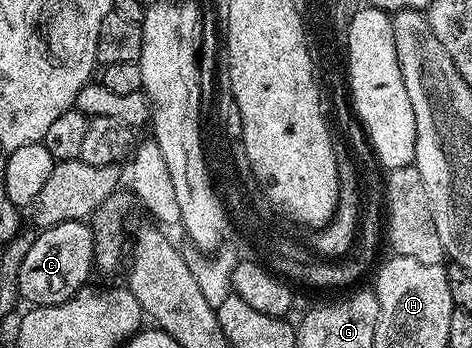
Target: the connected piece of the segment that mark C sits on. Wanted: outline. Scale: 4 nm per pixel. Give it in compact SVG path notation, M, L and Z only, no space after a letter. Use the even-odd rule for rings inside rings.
M65 221L61 225L42 228L36 234L29 253L25 253L25 261L19 266L19 293L28 304L36 307L48 307L64 303L74 297L82 287L88 286L87 279L95 267L95 232L86 222Z

